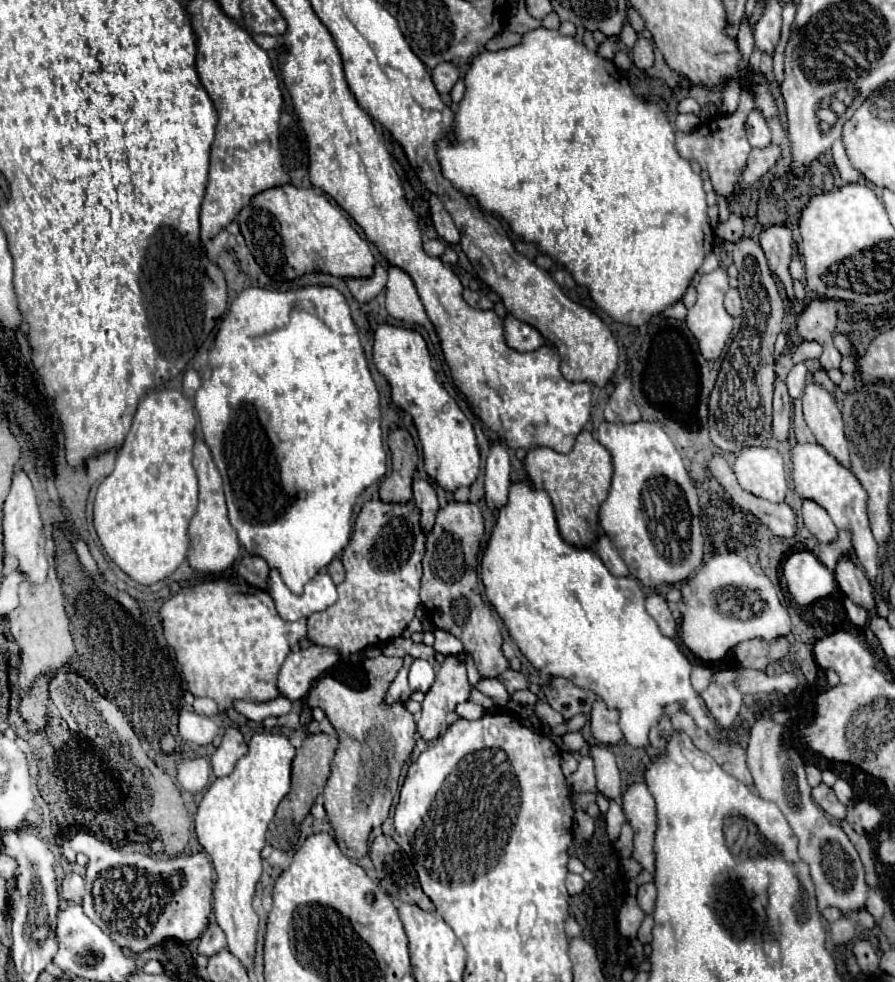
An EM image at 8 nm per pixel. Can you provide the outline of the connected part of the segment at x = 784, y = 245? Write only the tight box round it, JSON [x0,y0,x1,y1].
[761,227,793,305]

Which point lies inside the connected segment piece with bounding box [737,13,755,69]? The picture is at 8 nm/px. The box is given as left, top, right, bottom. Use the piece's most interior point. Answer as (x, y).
(745, 37)

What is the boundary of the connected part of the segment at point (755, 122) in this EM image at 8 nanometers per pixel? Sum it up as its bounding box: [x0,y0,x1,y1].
[747,109,771,147]

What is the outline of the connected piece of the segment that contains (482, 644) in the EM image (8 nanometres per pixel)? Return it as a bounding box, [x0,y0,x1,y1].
[421,501,509,677]

